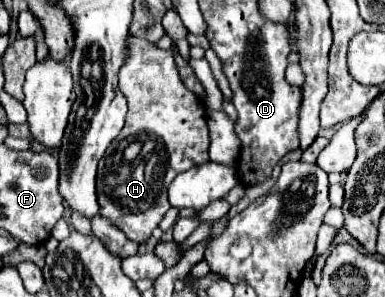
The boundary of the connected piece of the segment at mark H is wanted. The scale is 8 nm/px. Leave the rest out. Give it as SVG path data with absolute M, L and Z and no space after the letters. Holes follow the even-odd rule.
M129 39L129 59L119 71L119 89L127 97L129 121L99 163L97 199L101 215L109 217L131 241L145 243L169 209L167 185L179 173L209 161L209 129L205 107L183 85L173 55L145 39ZM131 145L141 147L137 157L125 157L125 147Z

